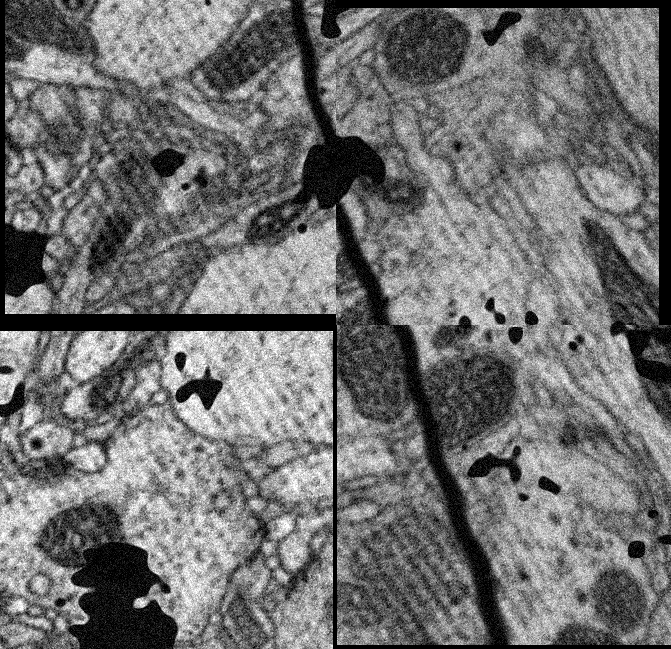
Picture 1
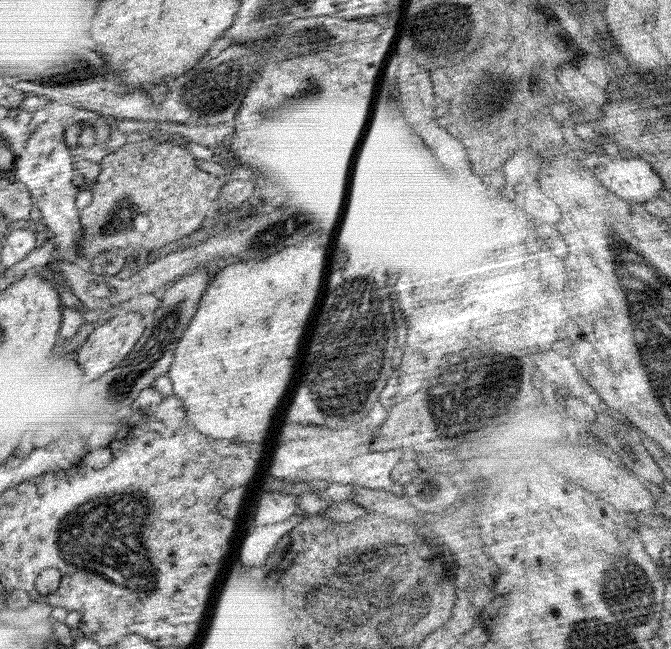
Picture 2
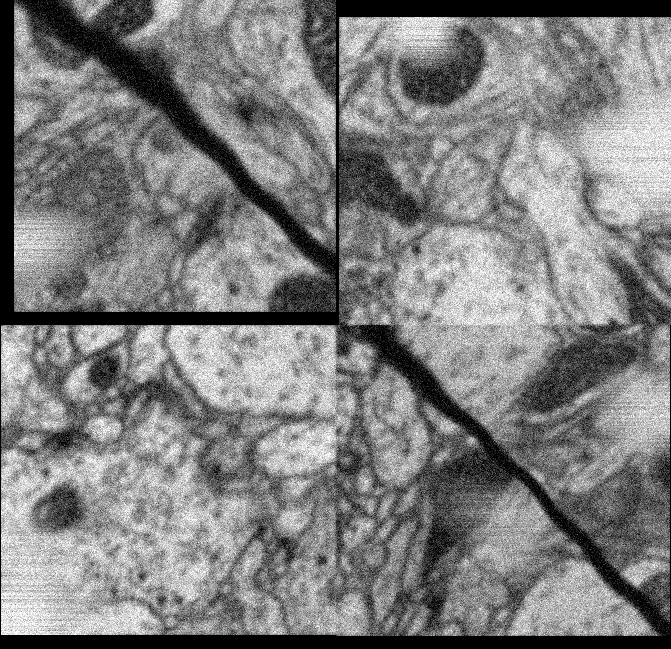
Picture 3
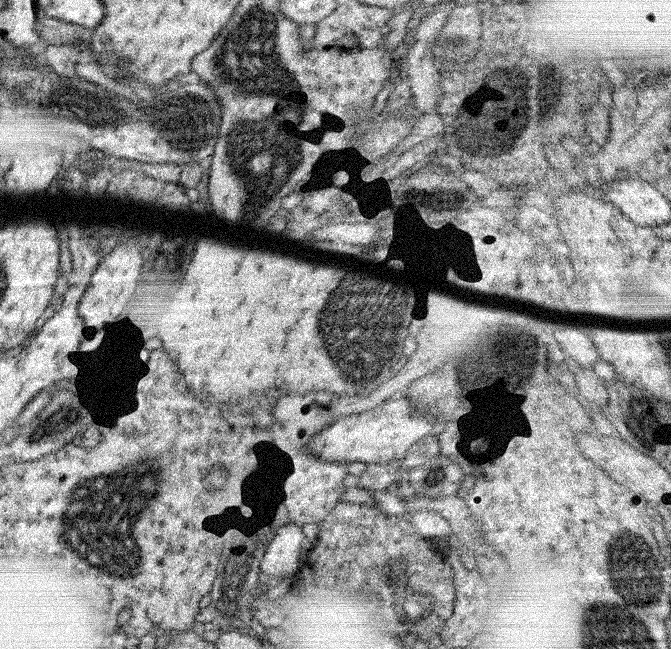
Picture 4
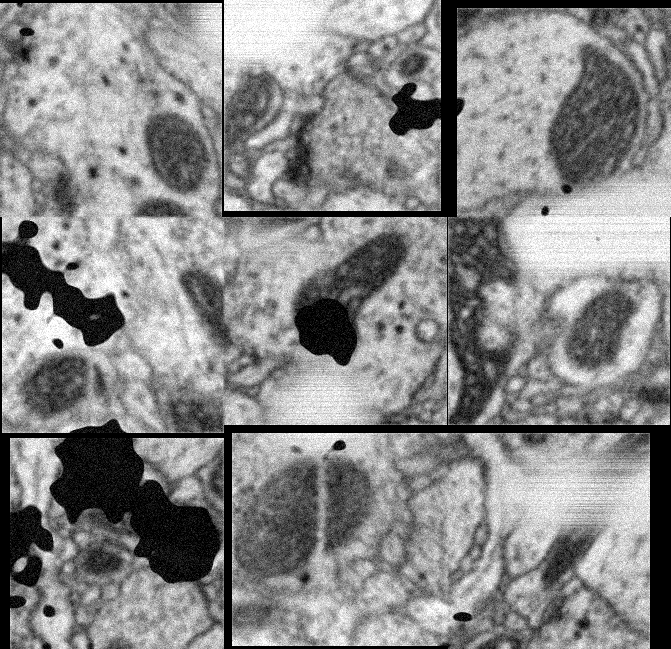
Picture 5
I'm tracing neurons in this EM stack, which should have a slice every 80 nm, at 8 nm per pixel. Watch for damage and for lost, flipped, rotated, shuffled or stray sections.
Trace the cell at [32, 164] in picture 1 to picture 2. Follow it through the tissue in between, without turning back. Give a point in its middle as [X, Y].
[12, 199]

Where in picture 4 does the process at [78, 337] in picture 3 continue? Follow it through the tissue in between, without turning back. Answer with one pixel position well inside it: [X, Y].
[115, 277]

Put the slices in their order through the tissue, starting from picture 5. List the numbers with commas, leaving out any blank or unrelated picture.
5, 4, 2, 1, 3

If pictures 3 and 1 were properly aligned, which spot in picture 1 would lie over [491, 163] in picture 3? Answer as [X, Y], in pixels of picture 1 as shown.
[476, 145]

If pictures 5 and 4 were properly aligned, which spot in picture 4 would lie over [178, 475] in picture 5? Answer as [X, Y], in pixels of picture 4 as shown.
[165, 63]

